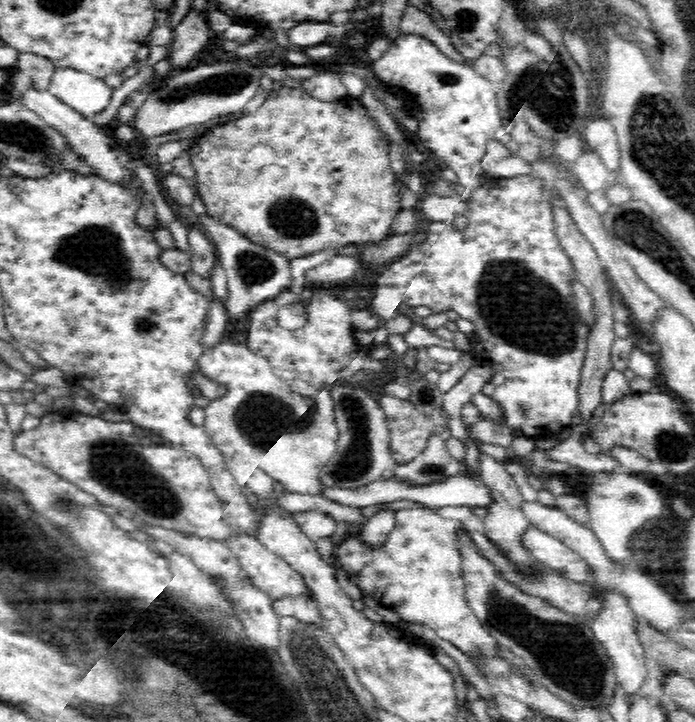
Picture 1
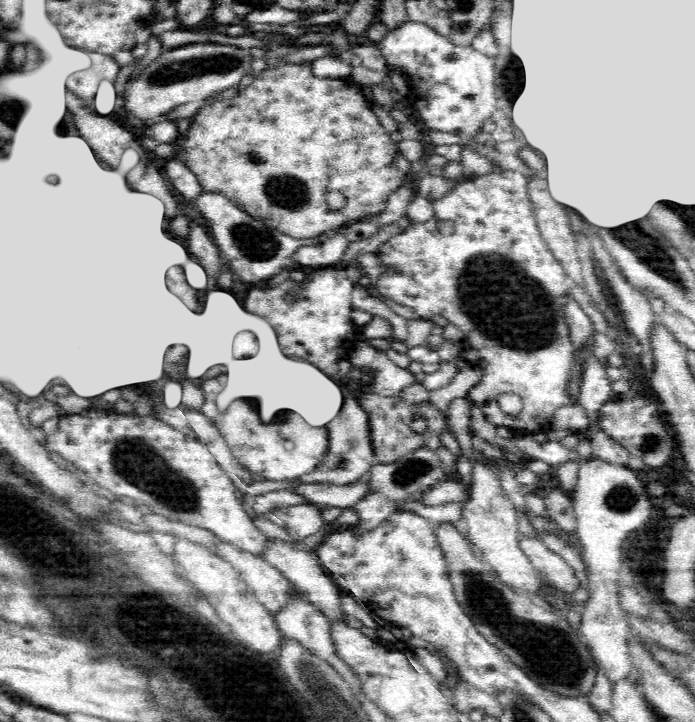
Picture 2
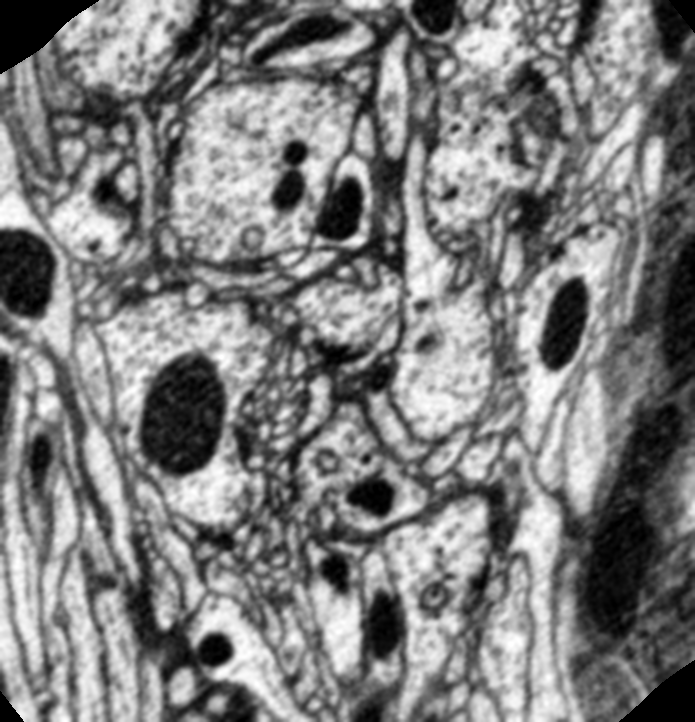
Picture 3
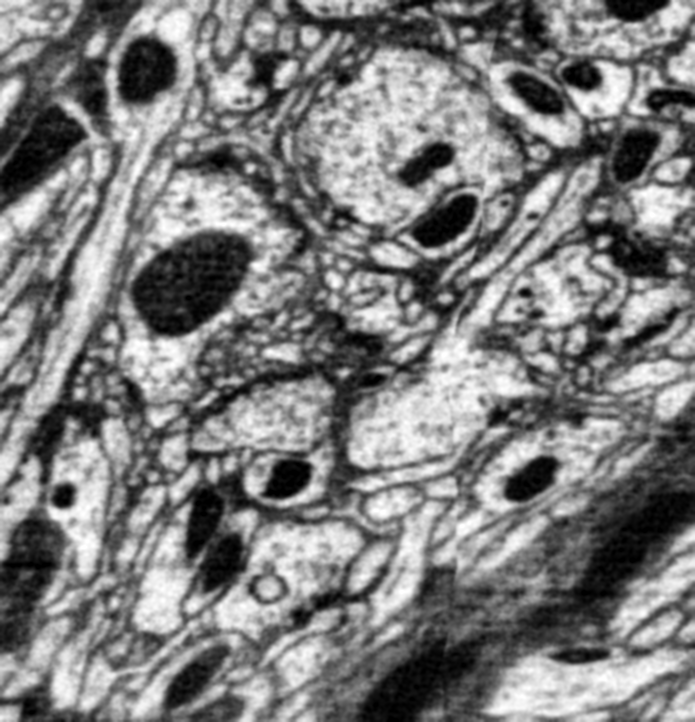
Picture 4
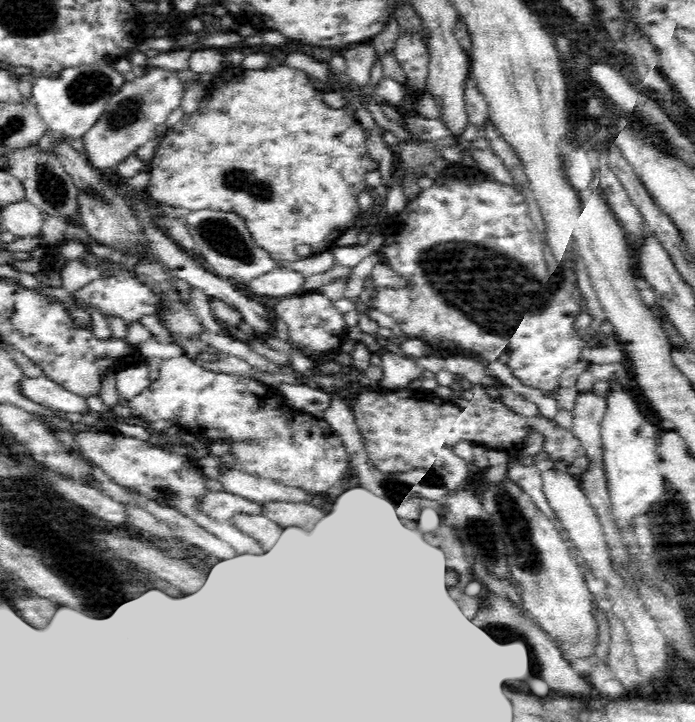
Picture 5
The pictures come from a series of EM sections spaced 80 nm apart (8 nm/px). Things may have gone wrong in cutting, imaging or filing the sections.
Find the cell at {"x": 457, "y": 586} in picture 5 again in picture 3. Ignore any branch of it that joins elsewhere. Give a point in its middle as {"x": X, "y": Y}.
{"x": 450, "y": 547}

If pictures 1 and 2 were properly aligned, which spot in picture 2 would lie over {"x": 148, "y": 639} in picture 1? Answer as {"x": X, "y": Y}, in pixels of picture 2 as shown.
{"x": 148, "y": 658}

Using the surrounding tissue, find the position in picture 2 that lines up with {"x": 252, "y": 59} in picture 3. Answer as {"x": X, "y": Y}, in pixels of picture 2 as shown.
{"x": 227, "y": 57}

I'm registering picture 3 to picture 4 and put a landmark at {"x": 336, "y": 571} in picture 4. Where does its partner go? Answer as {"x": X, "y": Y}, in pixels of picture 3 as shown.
{"x": 474, "y": 541}

